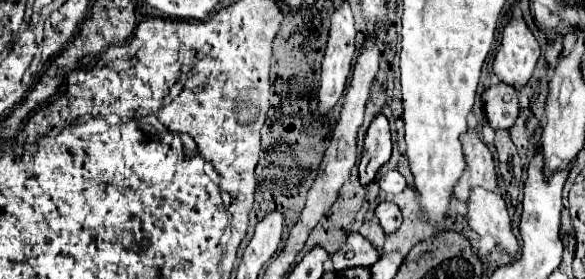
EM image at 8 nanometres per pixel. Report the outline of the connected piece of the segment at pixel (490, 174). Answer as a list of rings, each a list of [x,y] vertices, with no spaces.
[[[467,129],[463,133],[463,155],[465,155],[465,171],[455,183],[455,197],[467,203],[467,191],[471,185],[483,185],[485,189],[497,189],[497,175],[493,165],[493,153],[483,143],[475,129]]]

